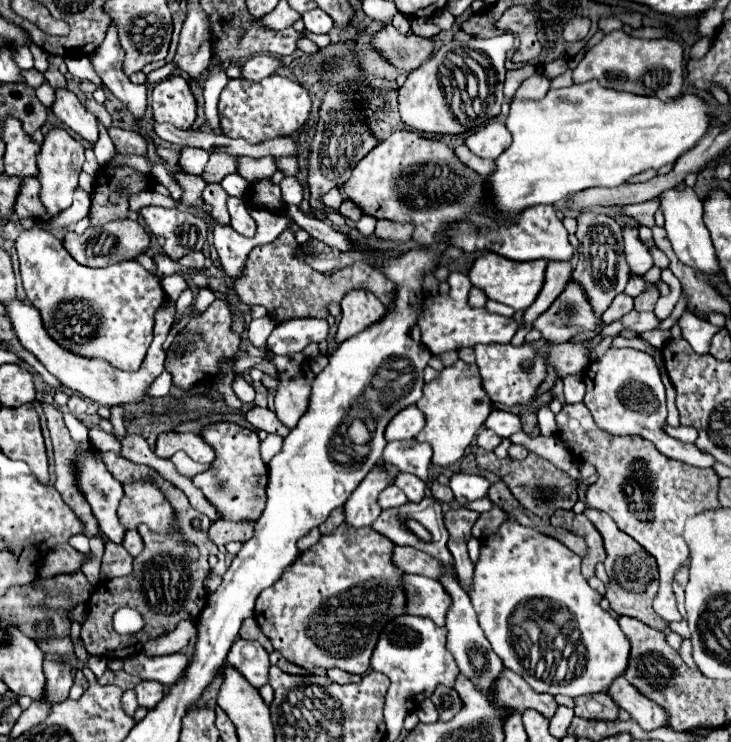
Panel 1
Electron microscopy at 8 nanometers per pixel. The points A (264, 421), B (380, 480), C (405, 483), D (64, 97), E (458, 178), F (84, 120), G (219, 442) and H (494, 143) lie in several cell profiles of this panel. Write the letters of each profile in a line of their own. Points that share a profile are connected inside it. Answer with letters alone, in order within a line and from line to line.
A
B
C
D F
E
G
H

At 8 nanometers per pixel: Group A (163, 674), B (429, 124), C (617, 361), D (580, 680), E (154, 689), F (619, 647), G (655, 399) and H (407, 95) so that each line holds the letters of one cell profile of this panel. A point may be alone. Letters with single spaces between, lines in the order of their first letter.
A
B H
C G
D F
E

